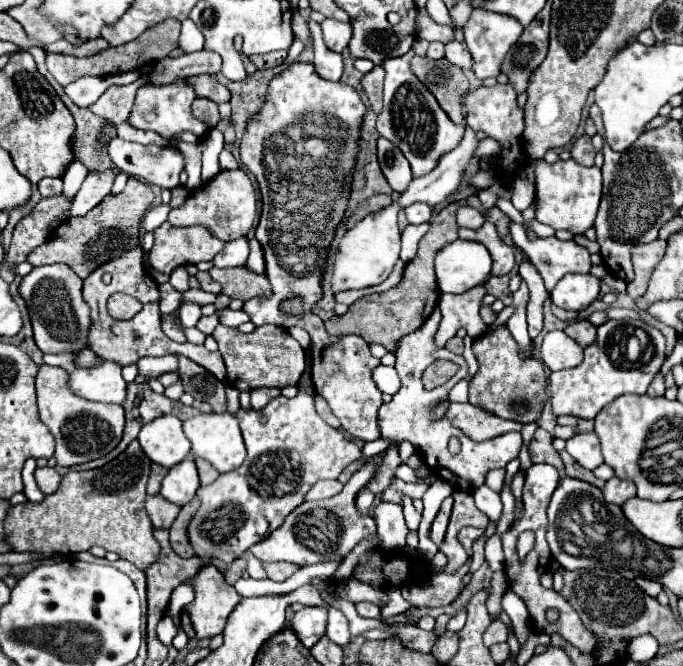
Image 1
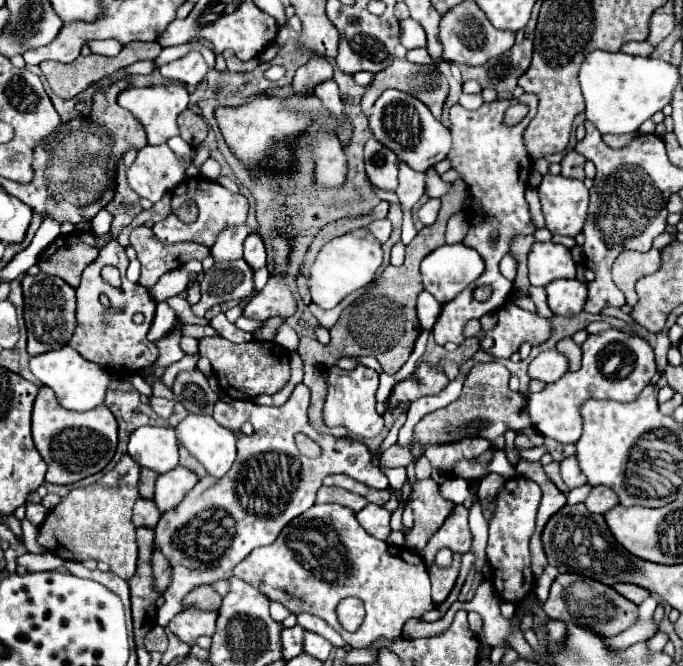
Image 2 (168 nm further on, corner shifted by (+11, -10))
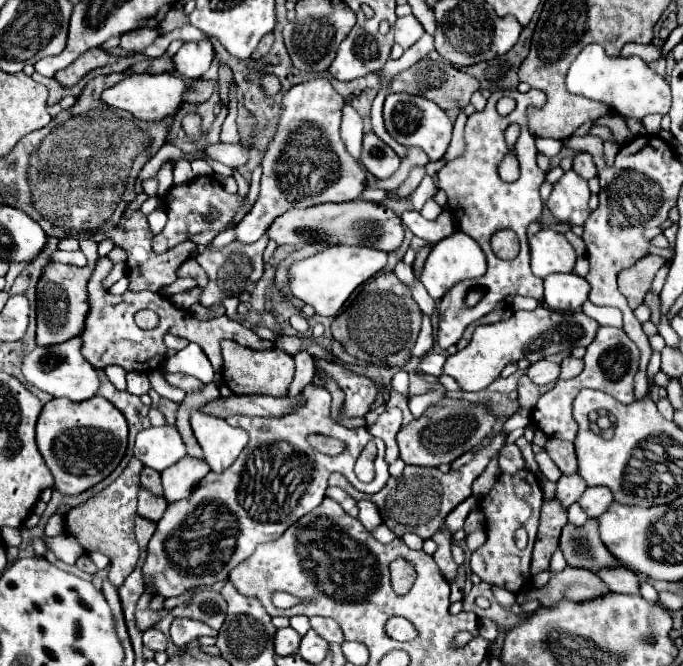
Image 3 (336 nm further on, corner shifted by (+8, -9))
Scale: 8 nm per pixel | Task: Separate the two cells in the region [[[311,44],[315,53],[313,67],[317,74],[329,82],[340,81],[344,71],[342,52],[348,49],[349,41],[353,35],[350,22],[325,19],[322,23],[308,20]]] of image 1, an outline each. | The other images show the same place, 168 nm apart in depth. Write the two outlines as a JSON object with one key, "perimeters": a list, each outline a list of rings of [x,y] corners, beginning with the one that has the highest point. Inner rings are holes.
{"perimeters":[[[[308,20],[310,30],[311,44],[310,48],[315,53],[313,67],[317,74],[329,82],[340,81],[344,71],[344,62],[340,53],[334,52],[328,48],[323,40],[323,32],[320,23],[314,20]]],[[[325,19],[320,25],[323,32],[323,40],[327,43],[328,48],[337,53],[348,49],[349,41],[351,41],[353,35],[353,28],[350,22]]]]}

